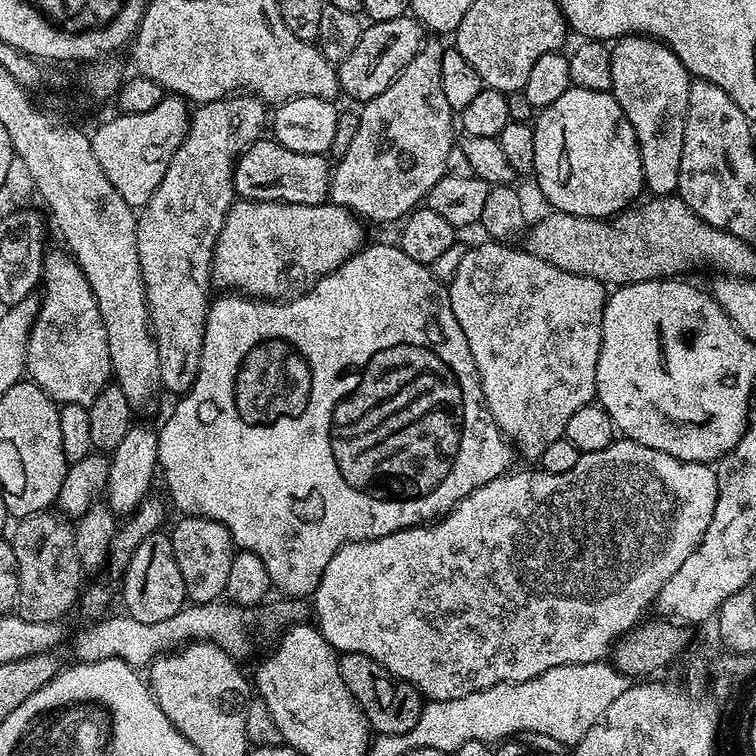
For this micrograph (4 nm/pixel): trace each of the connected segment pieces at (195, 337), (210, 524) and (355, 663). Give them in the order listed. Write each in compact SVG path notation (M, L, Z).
M233 94L224 97L223 100L215 100L209 104L199 105L191 113L188 122L188 133L186 138L178 146L178 150L174 154L174 158L170 158L170 166L166 166L166 174L162 174L162 182L154 190L154 194L150 194L148 201L139 209L136 218L136 237L138 238L138 262L142 270L142 278L144 279L144 287L148 294L148 318L152 326L152 337L156 339L158 346L158 374L160 375L161 389L166 393L176 392L175 394L183 394L190 390L190 386L194 386L194 378L198 374L198 366L200 365L200 351L202 350L202 342L204 341L204 321L208 319L208 309L210 307L210 295L208 296L208 288L213 287L212 283L212 255L214 254L214 246L218 242L218 234L224 225L224 215L234 203L234 189L232 187L232 169L236 159L240 154L251 146L256 140L261 139L263 130L266 128L266 112L264 116L265 101L261 100L256 94Z
M184 516L170 528L170 535L174 546L174 562L178 562L188 600L193 604L219 601L224 596L230 566L238 551L230 530L226 530L222 522L214 522L210 518Z
M357 652L343 653L340 656L340 673L346 690L354 694L354 702L358 702L373 733L382 736L406 736L418 722L420 711L425 705L420 691L410 682L390 674L390 670L374 662L374 658L366 658L366 654Z

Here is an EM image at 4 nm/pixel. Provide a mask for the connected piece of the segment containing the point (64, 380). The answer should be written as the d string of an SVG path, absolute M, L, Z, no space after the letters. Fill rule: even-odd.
M49 251L45 255L42 279L44 296L40 300L40 309L36 315L34 326L30 330L28 343L27 375L31 383L37 384L47 396L51 396L57 405L82 404L90 405L94 398L108 383L112 375L112 359L110 346L106 342L106 326L102 326L102 314L98 310L98 302L86 274L77 266L67 251Z

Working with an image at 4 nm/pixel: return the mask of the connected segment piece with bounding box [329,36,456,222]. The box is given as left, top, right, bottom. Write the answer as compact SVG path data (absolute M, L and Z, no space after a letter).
M434 36L427 37L420 45L418 54L399 72L398 78L382 94L361 107L358 131L346 154L333 167L329 188L331 203L350 209L365 221L392 222L403 219L427 197L434 183L447 175L445 164L454 146L456 118L442 89L444 46L437 40Z

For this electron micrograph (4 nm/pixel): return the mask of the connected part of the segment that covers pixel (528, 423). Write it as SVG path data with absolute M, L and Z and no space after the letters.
M504 242L484 243L488 244L480 244L477 248L469 247L465 251L462 262L458 262L458 270L447 285L450 306L454 310L454 318L458 318L458 326L462 326L462 334L466 334L466 346L470 346L470 354L474 354L474 366L480 375L480 385L484 402L488 405L488 413L492 415L492 420L500 427L505 437L514 445L515 451L519 455L521 452L526 459L536 462L539 461L542 450L550 446L550 442L563 437L570 414L574 414L574 410L582 410L582 406L593 403L596 394L598 354L602 346L602 314L604 304L608 300L608 292L601 281L558 270L558 266L550 266L542 262L542 258L525 252L523 247L509 246Z

